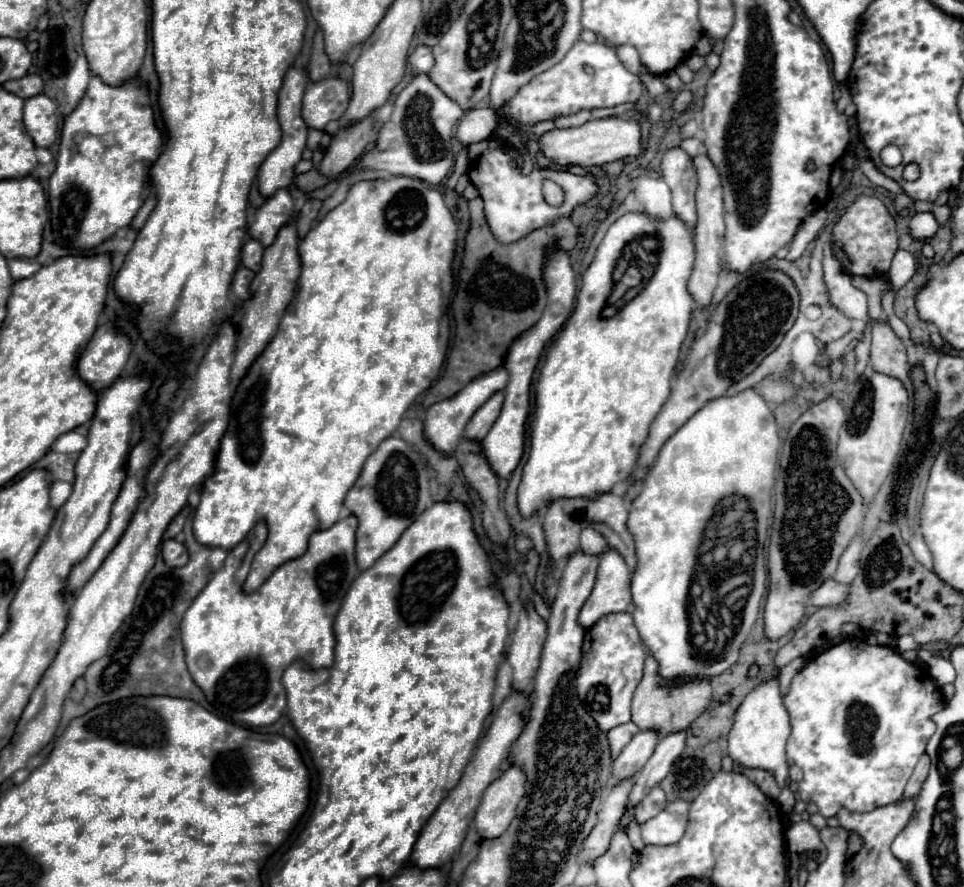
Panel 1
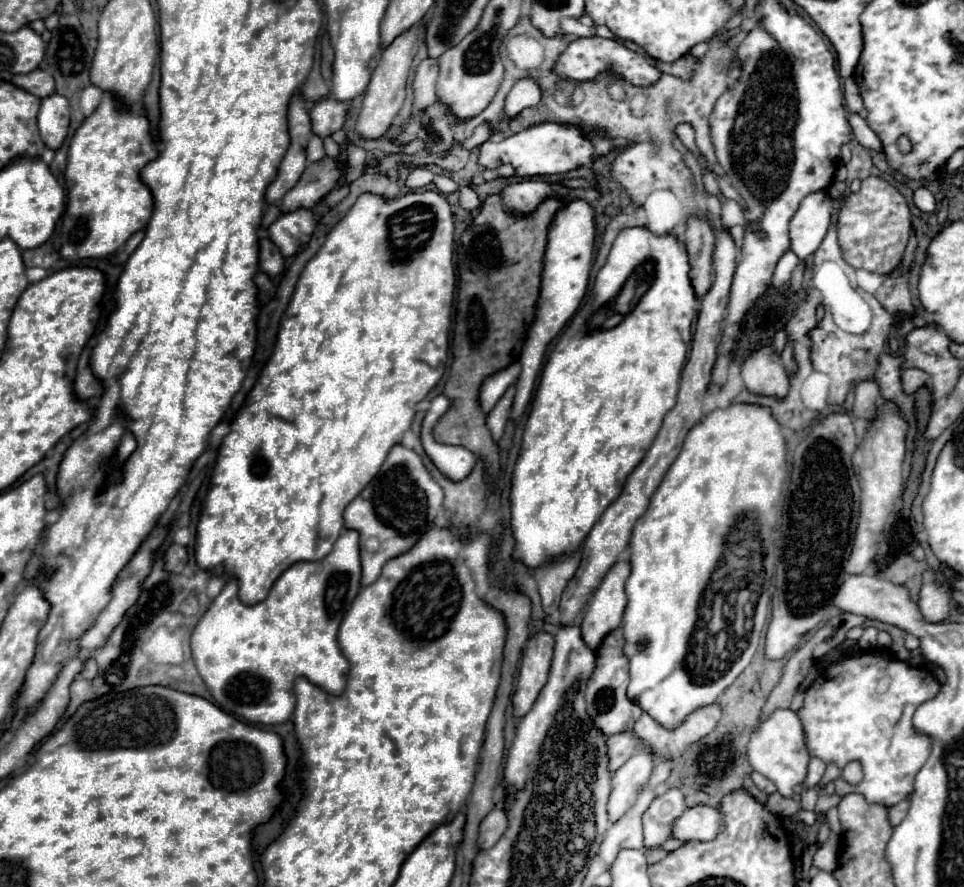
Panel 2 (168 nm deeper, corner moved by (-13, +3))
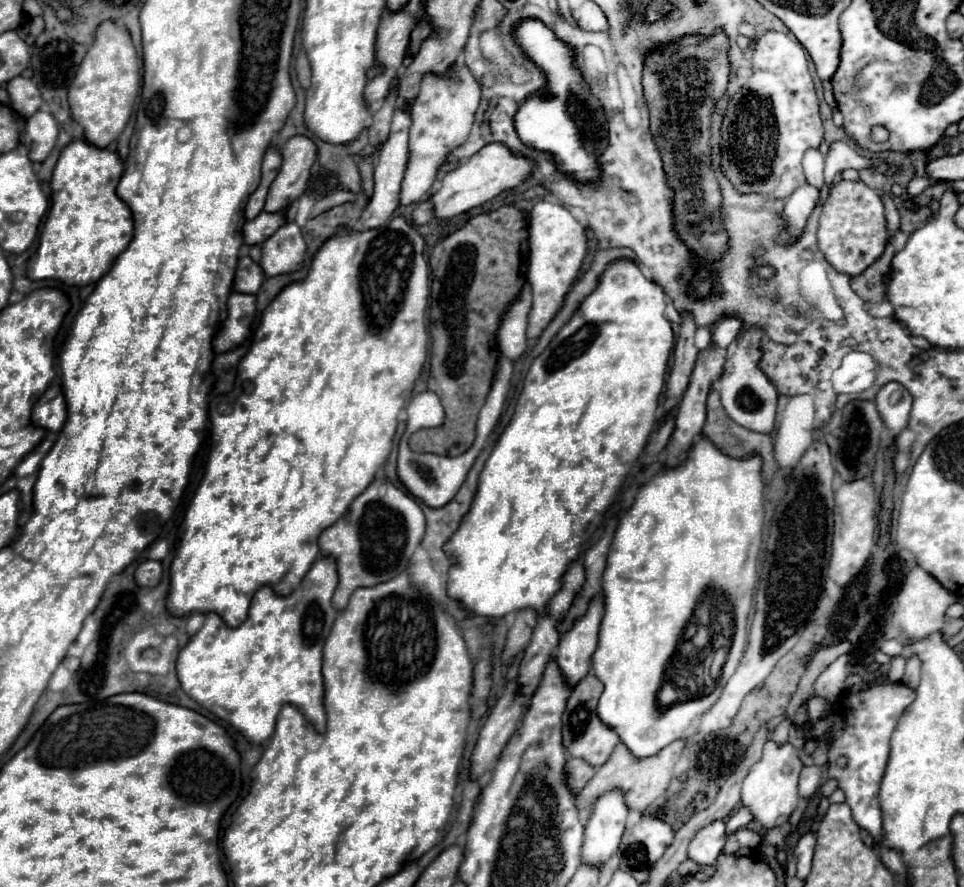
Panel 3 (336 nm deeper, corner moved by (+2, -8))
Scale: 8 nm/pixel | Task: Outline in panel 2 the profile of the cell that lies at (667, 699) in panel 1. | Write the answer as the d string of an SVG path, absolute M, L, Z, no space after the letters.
M712 703L690 713L676 729L664 729L648 713L642 713L642 717L634 725L634 731L644 743L650 743L652 749L656 749L658 759L660 757L678 759L690 743L706 737L716 727L720 717L722 717L720 705Z

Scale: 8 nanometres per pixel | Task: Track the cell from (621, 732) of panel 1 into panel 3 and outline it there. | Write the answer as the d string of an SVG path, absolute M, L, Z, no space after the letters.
M567 758L565 762L565 776L567 776L567 788L571 790L581 790L589 778L593 776L593 772L597 772L597 768L589 768L589 764L585 764L583 760L577 758Z

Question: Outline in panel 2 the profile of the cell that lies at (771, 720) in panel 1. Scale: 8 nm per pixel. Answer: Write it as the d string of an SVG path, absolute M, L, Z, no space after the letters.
M776 709L768 719L760 721L748 741L748 761L754 771L768 777L784 797L792 797L806 777L810 755L804 747L804 731L792 709Z

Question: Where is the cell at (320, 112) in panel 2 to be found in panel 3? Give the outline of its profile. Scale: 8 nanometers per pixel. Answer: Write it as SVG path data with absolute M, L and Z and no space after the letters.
M293 136L281 148L281 170L273 184L269 186L265 212L283 212L289 204L293 204L305 190L311 174L311 166L315 162L317 148L305 136Z

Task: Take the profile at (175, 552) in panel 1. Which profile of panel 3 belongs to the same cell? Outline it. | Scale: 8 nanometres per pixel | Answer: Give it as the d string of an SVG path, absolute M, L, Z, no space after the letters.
M145 560L137 566L135 570L135 582L137 586L147 586L147 588L153 588L159 584L161 580L161 574L163 574L163 568L159 562L155 560Z

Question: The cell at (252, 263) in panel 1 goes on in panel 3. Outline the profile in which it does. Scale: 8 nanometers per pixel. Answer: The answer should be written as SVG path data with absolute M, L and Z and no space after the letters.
M249 256L239 258L235 280L233 280L233 292L257 294L259 286L263 284L263 280L265 280L265 276L263 276L259 264L255 264Z

